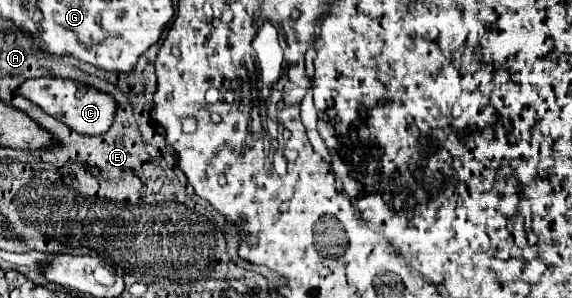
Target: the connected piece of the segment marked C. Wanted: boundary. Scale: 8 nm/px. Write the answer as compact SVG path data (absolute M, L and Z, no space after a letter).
M44 76L44 78L26 80L18 92L30 102L34 102L36 106L40 106L44 112L48 112L50 116L54 116L56 120L68 124L78 134L96 134L96 136L104 134L112 126L114 114L118 110L118 104L110 94L100 92L96 88L86 86L84 82L70 80L70 78L64 80L58 76Z

